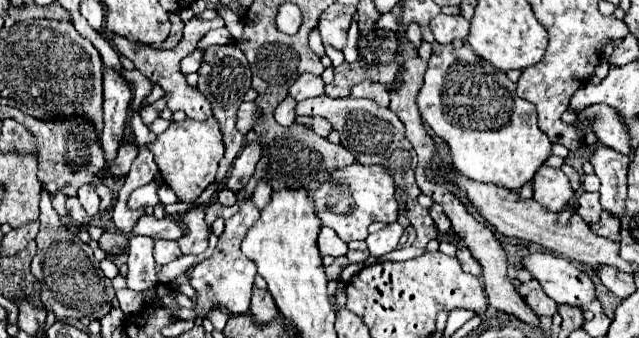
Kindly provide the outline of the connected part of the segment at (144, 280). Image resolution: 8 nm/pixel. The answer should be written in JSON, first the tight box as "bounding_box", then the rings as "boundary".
{"bounding_box":[126,236,156,292],"boundary":[[[130,236],[130,242],[128,242],[128,274],[126,274],[126,286],[130,290],[144,292],[144,290],[156,286],[152,248],[154,248],[152,238]]]}

